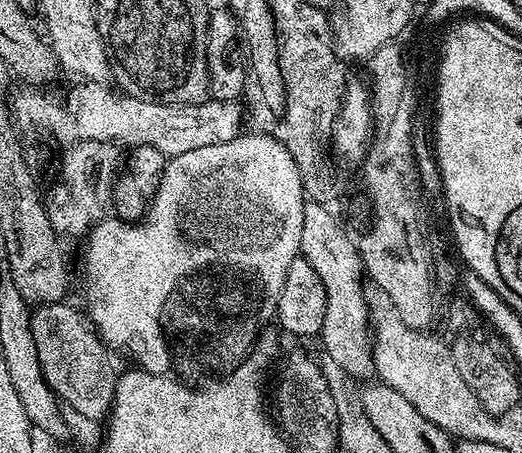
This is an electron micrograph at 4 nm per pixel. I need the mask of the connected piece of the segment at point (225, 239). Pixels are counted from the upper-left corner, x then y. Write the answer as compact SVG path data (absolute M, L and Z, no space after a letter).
M241 134L230 142L222 142L222 146L201 146L199 150L189 150L186 154L171 157L164 165L156 197L148 207L148 215L144 219L129 222L109 218L93 224L87 233L88 245L84 248L84 292L88 295L86 316L109 349L121 348L122 351L129 352L145 372L155 376L169 375L172 355L180 357L185 368L192 372L209 369L220 372L216 374L226 374L244 360L259 326L268 326L275 317L278 294L282 294L286 282L286 270L290 270L290 262L294 262L294 258L300 255L302 214L306 197L300 171L290 150L286 150L286 146L282 146L282 142L272 136L251 135Z

